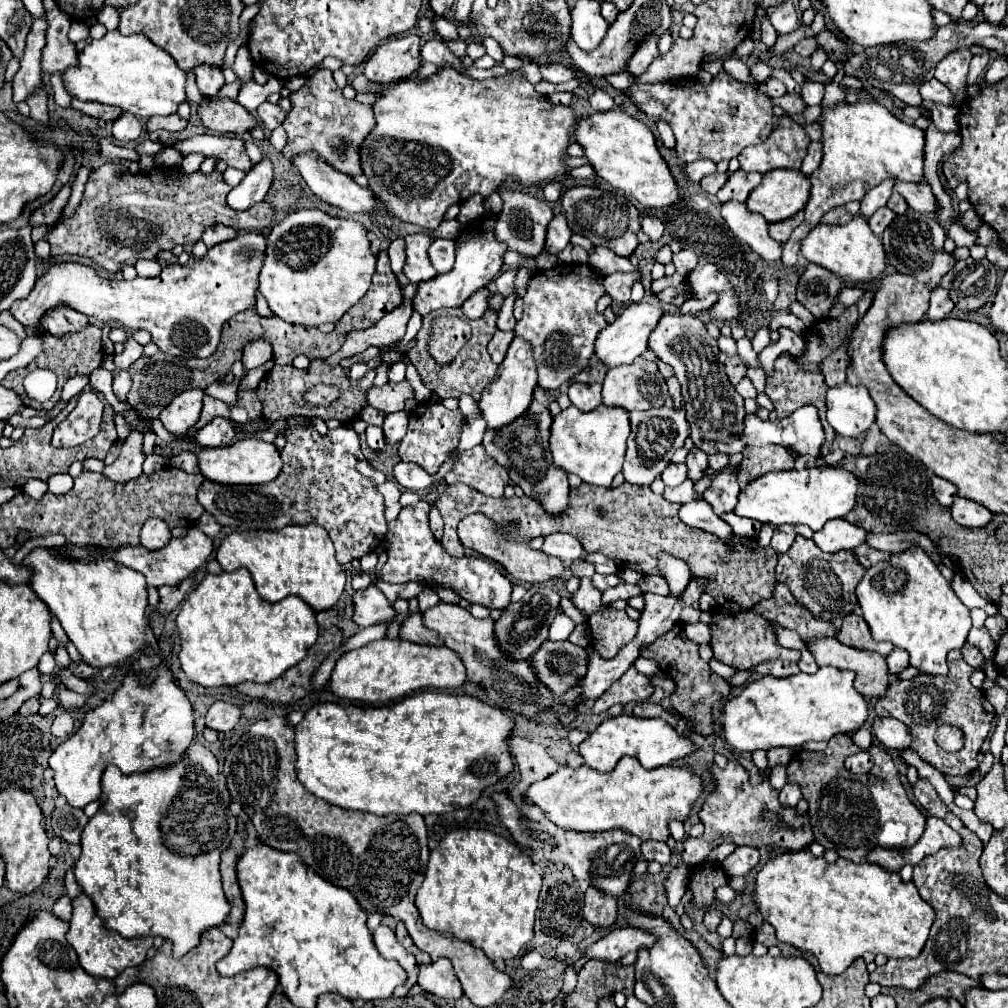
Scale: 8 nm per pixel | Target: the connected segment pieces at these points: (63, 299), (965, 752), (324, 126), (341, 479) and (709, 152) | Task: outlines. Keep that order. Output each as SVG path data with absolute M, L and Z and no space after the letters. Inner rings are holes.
M242 232L234 240L220 242L218 246L210 248L204 258L190 258L188 264L168 264L162 268L162 274L156 278L134 278L132 282L126 280L106 280L100 278L92 266L84 266L78 262L62 262L52 264L46 268L44 276L38 278L34 290L28 298L14 302L10 314L22 326L36 326L46 310L66 304L86 316L92 316L98 322L116 322L122 328L134 330L148 330L152 334L152 342L166 354L184 356L184 358L208 358L218 342L220 332L226 320L234 314L244 312L256 304L256 290L258 290L258 274L262 268L262 260L266 256L266 238L262 232Z
M960 650L950 652L950 656L946 656L946 662L948 662L946 676L918 674L912 680L894 680L888 686L888 694L876 702L874 710L880 712L880 716L898 718L912 730L912 750L924 762L932 764L946 776L966 776L978 768L980 746L988 738L988 732L994 720L994 708L986 700L984 692L970 684L970 674L974 672L974 668L970 668L964 662ZM942 724L952 724L962 730L964 748L960 752L948 754L936 746L934 732Z
M322 68L294 94L290 94L292 110L284 120L284 130L288 132L288 144L284 148L284 156L292 158L300 152L314 150L322 158L326 158L338 172L356 176L362 174L360 168L360 142L374 128L374 114L370 104L358 104L354 100L346 100L342 90L336 86L332 72Z
M348 424L340 426L330 430L326 438L314 428L288 428L284 430L284 438L288 440L282 450L286 462L276 480L264 486L224 486L204 480L200 504L210 510L220 524L242 526L242 530L280 530L288 524L318 524L330 534L340 564L370 554L384 542L384 500L376 492L376 486L356 472L358 460L354 452L360 450L360 438L354 428Z
M724 70L710 82L702 84L696 78L690 80L666 80L658 84L630 84L624 94L642 110L648 120L664 120L670 124L676 136L676 152L682 162L694 162L708 158L712 162L732 160L746 146L762 144L774 128L774 112L770 96L762 94L756 84L746 84Z

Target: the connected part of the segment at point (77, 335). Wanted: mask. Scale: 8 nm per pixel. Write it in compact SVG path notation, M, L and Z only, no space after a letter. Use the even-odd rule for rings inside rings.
M88 324L86 328L82 328L82 332L72 332L70 336L42 334L44 350L34 358L34 362L28 368L48 368L52 372L58 372L58 390L60 390L68 378L72 378L76 374L88 376L92 370L96 370L102 364L104 352L102 352L100 334L102 334L102 330L96 324Z

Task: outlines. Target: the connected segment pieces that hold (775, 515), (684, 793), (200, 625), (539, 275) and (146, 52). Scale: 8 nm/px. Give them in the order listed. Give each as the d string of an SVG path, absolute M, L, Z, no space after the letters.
M804 468L804 470L768 472L766 476L758 476L758 480L752 480L750 484L746 484L746 488L742 488L742 492L738 494L738 504L734 508L734 514L742 518L752 518L760 524L772 524L772 526L806 524L812 530L820 530L822 524L826 524L828 520L844 518L854 508L856 492L858 492L858 480L854 478L852 472L842 468L826 468L826 470Z
M626 756L614 772L592 772L588 766L560 766L544 780L530 784L524 798L540 806L540 810L556 826L574 832L602 832L622 828L640 840L662 840L670 836L668 820L686 820L694 800L702 794L702 780L688 768L654 768L646 770L638 760Z
M238 568L234 572L220 572L216 576L206 574L206 578L188 594L176 622L180 632L178 660L182 664L182 670L188 680L202 686L238 686L248 680L264 684L272 682L284 670L304 660L308 648L318 638L316 612L302 598L290 596L276 604L262 600L246 568Z
M558 264L550 270L540 270L530 278L524 294L522 320L516 324L516 336L526 338L532 346L540 388L558 390L588 366L588 360L594 354L594 340L608 324L596 310L598 300L606 294L602 280L604 278L588 264Z
M118 30L108 32L100 40L92 40L84 50L80 50L78 66L64 70L62 82L72 98L118 106L136 118L174 114L178 104L186 98L186 72L174 64L174 58L146 40L146 36L124 36Z

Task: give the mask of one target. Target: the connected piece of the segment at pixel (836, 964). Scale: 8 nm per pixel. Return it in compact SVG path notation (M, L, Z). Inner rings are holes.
M810 850L784 852L770 858L756 874L754 900L764 920L776 928L776 938L802 952L814 954L820 970L828 976L842 974L864 952L884 954L886 958L916 958L924 948L934 922L932 906L920 898L912 880L902 882L898 872L890 872L870 862L854 864L846 858L838 858L830 864L824 858L810 854Z

